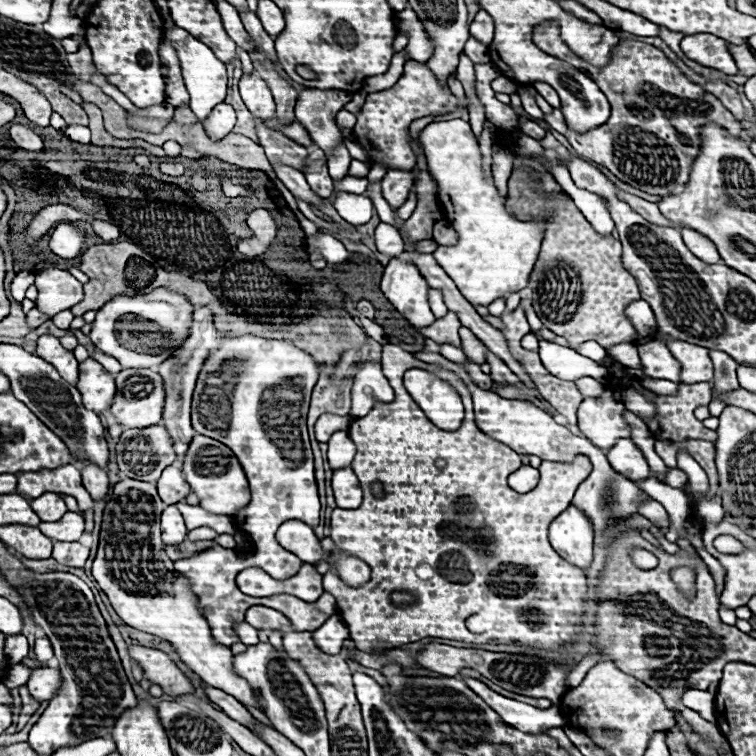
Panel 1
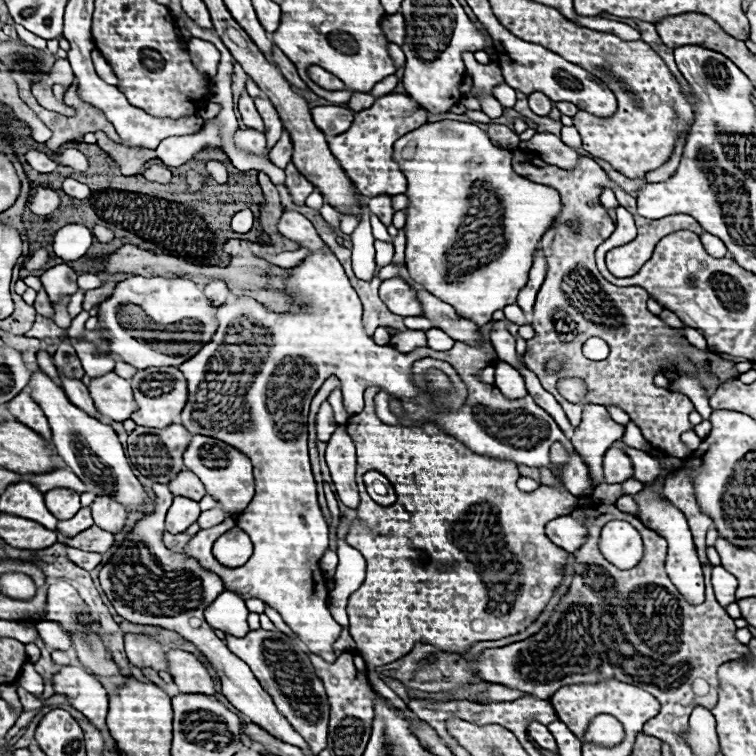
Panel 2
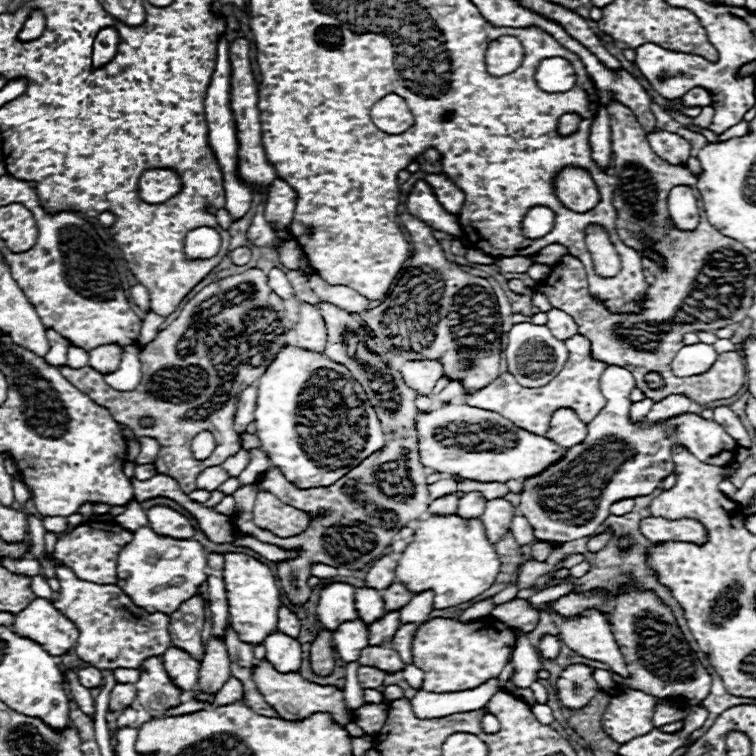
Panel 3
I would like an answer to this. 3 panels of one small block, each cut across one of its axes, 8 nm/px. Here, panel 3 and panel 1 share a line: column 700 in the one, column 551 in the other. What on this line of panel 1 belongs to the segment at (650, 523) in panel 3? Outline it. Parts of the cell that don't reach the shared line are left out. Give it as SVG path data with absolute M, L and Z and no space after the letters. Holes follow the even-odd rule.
M574 506L566 508L550 524L550 542L554 550L570 564L586 570L592 564L592 524Z

